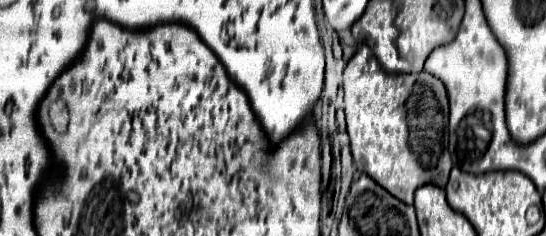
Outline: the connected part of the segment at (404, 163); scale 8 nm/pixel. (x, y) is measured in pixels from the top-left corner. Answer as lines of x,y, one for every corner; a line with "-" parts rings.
361,46
357,50
343,74
347,134
351,138
353,162
359,172
369,174
379,186
383,186
389,194
393,194
397,200
403,200
405,204
413,204
413,194
423,184
445,188
451,172
451,168
421,168
407,144
405,102
415,82
415,74
385,72
369,46

